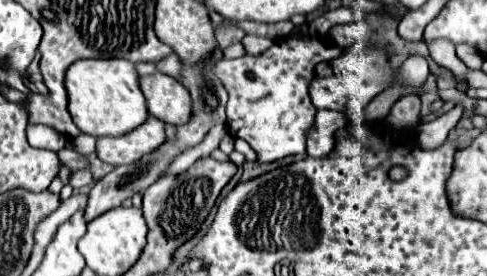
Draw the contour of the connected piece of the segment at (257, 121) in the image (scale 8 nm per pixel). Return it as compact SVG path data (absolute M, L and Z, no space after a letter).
M287 36L283 40L277 40L269 50L265 50L259 56L241 56L235 60L219 60L215 66L217 76L225 84L229 92L227 102L227 130L235 138L243 138L249 142L249 146L255 150L259 162L273 162L291 154L305 154L305 142L307 132L313 126L315 120L315 106L309 100L309 82L315 74L315 66L319 62L331 62L343 54L343 48L335 46L331 40L315 36Z

